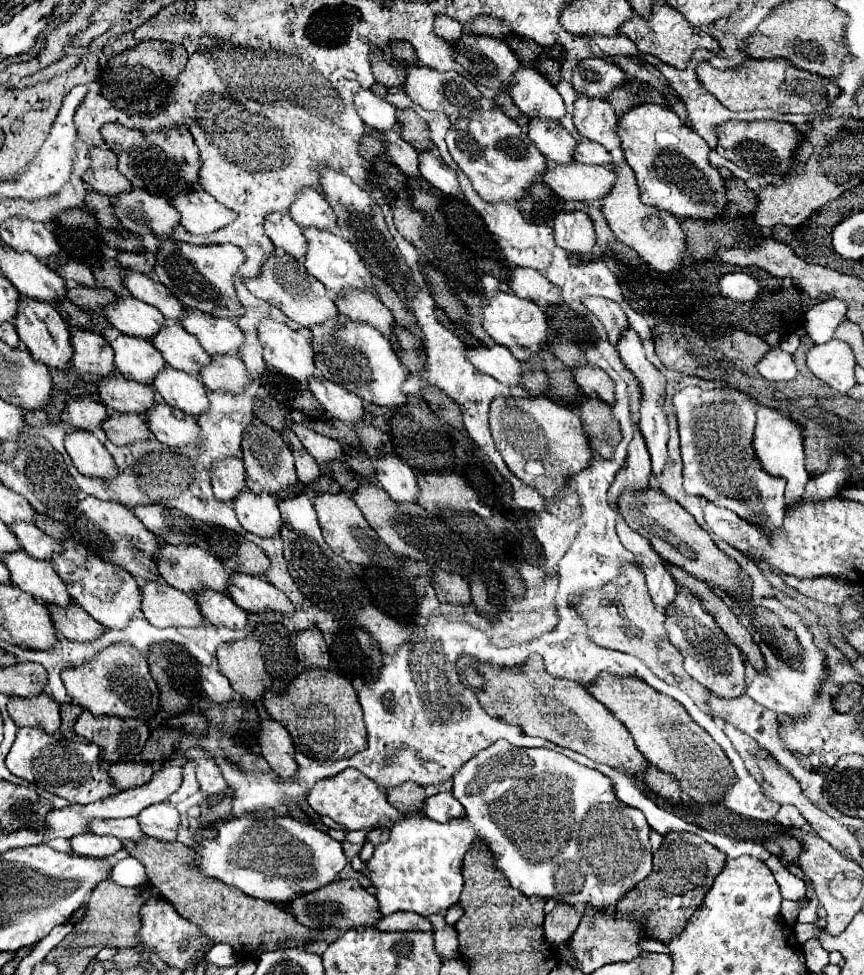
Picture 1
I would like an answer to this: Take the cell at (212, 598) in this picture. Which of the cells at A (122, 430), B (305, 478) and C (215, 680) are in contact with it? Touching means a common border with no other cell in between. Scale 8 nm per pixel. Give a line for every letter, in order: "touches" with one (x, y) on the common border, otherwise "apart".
A: apart
B: apart
C: apart

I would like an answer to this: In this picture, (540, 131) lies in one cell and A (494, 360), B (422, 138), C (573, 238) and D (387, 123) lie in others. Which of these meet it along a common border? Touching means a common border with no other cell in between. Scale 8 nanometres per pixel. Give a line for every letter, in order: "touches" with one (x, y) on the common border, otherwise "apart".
A: apart
B: apart
C: apart
D: apart

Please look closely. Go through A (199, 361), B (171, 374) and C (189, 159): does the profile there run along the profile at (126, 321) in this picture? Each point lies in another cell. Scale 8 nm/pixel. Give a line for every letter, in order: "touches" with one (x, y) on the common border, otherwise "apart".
A: touches (158, 331)
B: apart
C: apart

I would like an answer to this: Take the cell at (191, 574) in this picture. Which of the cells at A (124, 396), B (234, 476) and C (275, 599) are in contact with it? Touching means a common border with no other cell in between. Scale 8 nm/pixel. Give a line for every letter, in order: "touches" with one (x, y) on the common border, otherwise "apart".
A: apart
B: apart
C: touches (230, 582)

